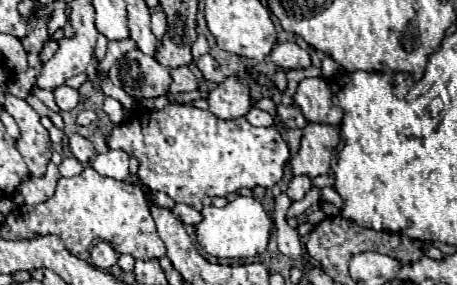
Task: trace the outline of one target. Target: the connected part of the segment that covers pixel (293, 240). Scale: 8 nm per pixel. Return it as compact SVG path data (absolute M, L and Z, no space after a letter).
M286 194L276 196L276 228L278 228L278 250L298 262L302 262L302 246L300 246L300 236L296 234L294 228L288 226L286 222L286 210L290 208L290 200Z

